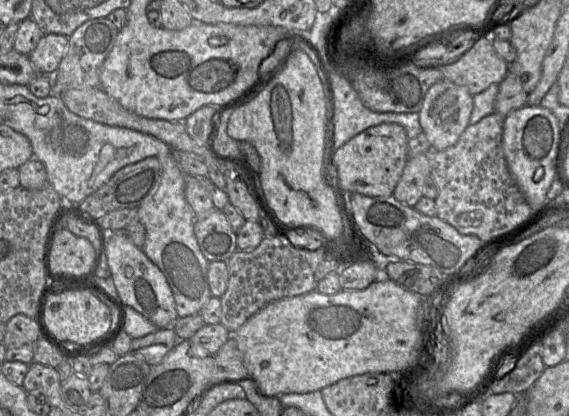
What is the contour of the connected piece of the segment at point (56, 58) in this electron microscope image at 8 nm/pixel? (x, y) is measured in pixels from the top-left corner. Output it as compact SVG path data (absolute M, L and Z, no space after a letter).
M44 34L29 54L33 66L41 73L53 76L66 54L69 37L61 34Z

